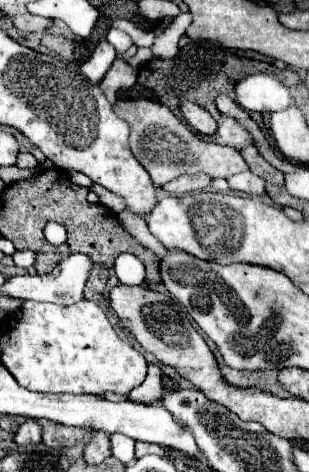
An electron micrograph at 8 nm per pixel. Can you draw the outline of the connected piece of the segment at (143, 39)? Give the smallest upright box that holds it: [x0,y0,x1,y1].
[111,19,155,47]

